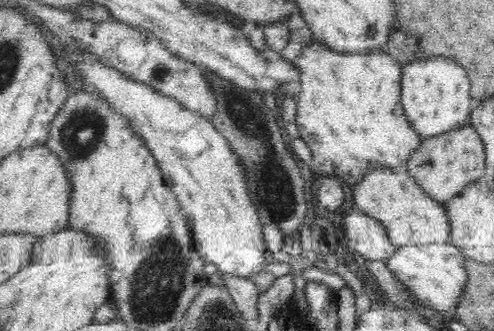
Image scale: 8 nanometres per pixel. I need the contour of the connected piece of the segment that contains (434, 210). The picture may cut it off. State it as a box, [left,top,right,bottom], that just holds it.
[353,168,453,248]

